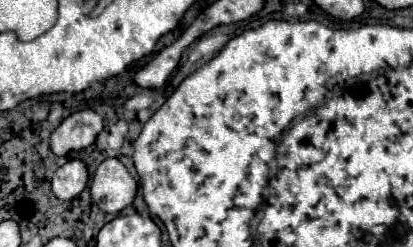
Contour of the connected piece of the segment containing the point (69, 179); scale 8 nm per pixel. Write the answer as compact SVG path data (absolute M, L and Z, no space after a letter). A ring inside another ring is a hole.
M68 160L60 166L52 178L52 192L58 200L72 200L76 198L88 184L88 168L82 160Z

